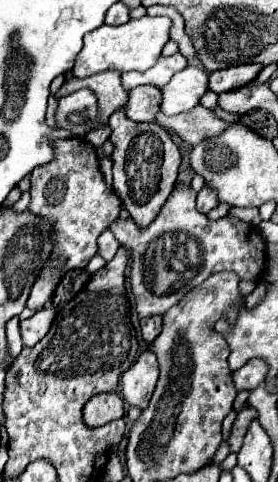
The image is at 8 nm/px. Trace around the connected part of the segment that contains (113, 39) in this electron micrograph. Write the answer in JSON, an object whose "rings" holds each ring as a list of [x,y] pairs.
{"rings":[[[144,16],[138,20],[128,20],[126,24],[120,26],[104,24],[98,30],[92,30],[84,38],[84,48],[76,58],[72,74],[76,78],[86,78],[90,74],[98,74],[104,70],[144,72],[146,68],[154,66],[154,62],[158,62],[164,44],[170,40],[170,28],[172,28],[172,20],[168,16],[156,16],[156,18]]]}

